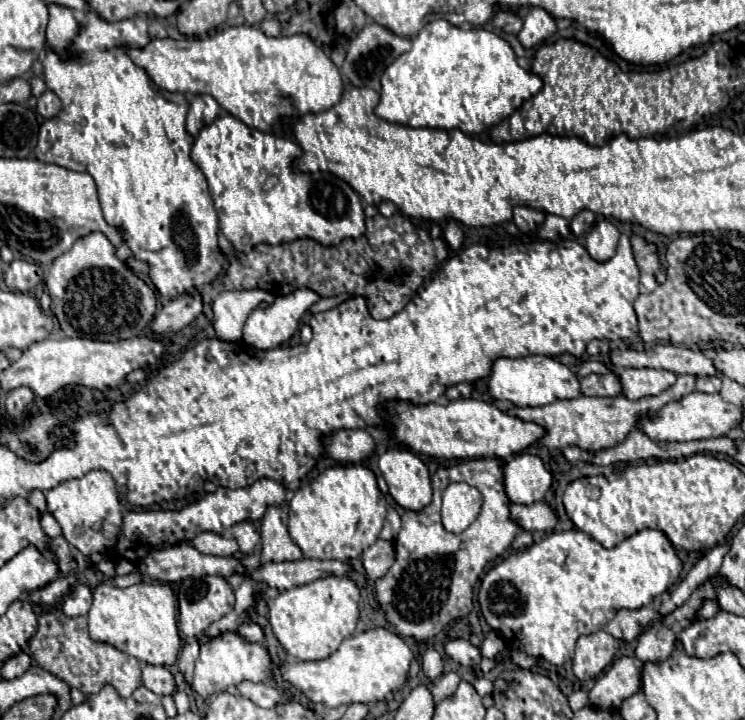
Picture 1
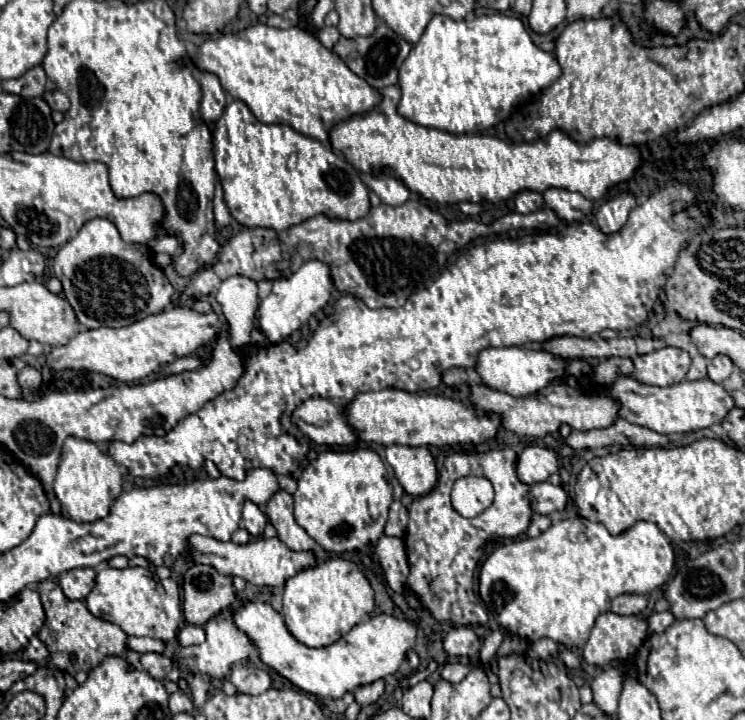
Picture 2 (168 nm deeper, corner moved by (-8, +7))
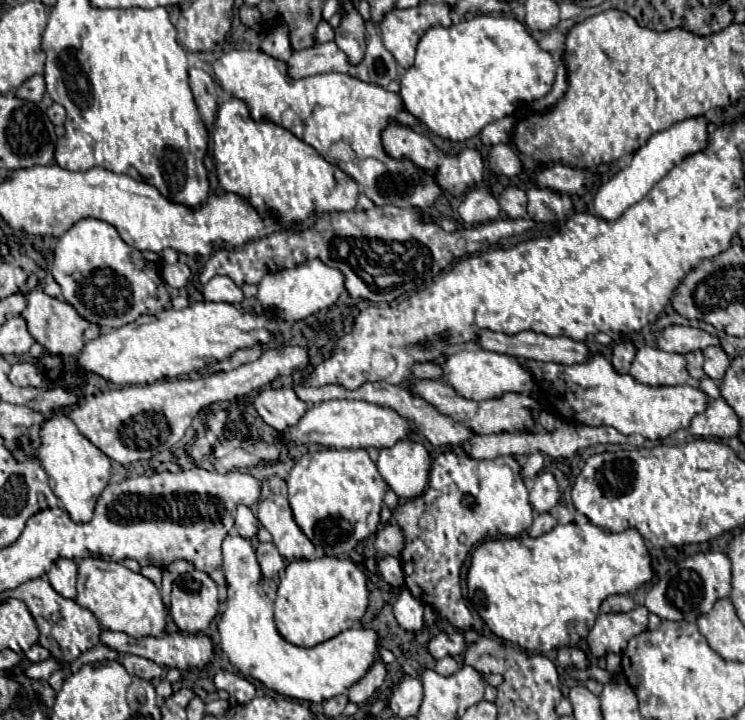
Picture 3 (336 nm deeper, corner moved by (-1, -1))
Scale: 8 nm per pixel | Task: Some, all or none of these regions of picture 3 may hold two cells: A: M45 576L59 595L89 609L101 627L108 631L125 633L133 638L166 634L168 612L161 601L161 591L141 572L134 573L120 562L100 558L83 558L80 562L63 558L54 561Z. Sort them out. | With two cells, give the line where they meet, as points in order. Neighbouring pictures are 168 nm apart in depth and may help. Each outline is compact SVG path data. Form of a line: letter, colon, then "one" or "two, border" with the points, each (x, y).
A: two, border (78, 562), (76, 581), (74, 600)

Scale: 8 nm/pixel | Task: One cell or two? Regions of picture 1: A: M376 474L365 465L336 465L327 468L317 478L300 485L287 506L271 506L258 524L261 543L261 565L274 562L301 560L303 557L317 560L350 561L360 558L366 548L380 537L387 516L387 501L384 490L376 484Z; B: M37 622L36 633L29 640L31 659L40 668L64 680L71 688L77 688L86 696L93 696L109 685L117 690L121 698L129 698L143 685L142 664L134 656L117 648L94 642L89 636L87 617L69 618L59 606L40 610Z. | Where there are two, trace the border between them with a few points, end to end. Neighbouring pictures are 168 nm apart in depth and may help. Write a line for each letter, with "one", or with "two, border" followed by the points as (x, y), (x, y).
A: two, border (287, 505), (287, 532), (303, 556)
B: one

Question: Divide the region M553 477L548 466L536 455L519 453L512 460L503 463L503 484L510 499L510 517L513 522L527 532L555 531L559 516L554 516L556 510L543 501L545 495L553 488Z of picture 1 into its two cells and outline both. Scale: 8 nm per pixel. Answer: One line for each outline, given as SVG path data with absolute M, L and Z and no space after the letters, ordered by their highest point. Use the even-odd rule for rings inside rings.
M519 453L503 463L503 484L511 503L540 503L553 488L548 466L536 455Z
M544 501L529 505L510 504L511 520L531 533L555 531L559 516L554 516L554 513L557 513L556 510L551 509Z

